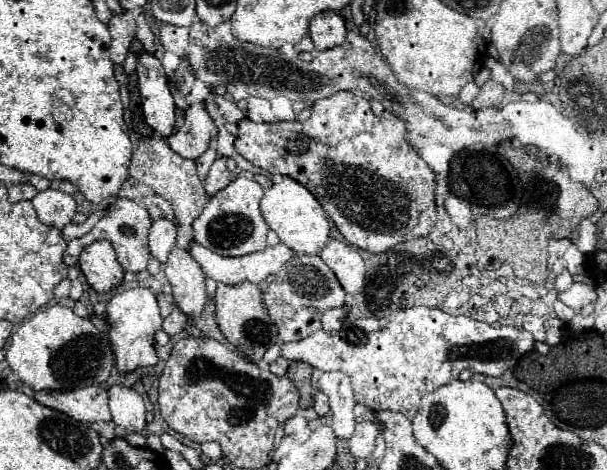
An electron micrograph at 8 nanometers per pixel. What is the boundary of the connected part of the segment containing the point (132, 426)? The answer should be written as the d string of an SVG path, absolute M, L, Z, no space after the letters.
M111 385L109 393L109 409L111 419L125 431L141 431L145 427L145 401L139 391L125 385Z

